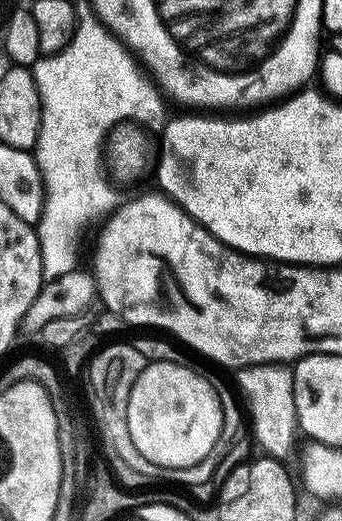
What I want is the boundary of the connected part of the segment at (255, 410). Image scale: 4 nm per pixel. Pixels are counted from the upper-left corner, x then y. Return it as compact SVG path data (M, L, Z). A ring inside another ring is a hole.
M285 363L252 364L236 372L236 388L246 395L245 407L250 407L248 420L254 423L254 436L267 457L285 461L294 452L294 443L300 437L296 402L294 401L294 373Z

